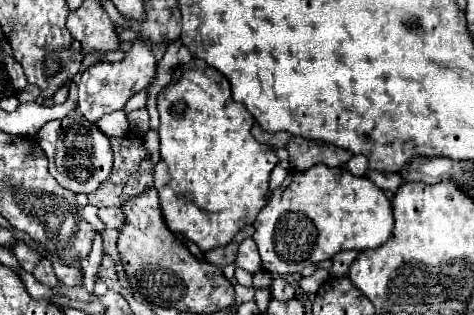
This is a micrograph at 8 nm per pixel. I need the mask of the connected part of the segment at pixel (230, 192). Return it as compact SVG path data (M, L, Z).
M194 59L192 63L188 65L180 65L174 69L174 75L172 75L172 81L158 93L158 99L156 99L156 105L158 105L158 113L160 113L160 163L156 165L154 169L154 187L160 195L160 207L162 207L162 213L164 213L164 219L166 219L166 225L174 231L174 233L182 233L184 237L188 237L190 241L194 241L202 251L210 251L210 249L216 249L216 247L222 247L222 245L228 245L234 235L244 227L244 225L252 225L260 213L260 209L266 205L266 199L264 195L268 193L268 181L270 181L270 171L278 165L278 157L274 153L274 149L270 145L262 145L258 143L252 135L250 135L250 129L252 129L252 117L246 113L246 109L236 103L231 96L230 84L226 81L226 77L206 65L206 61L202 59Z

